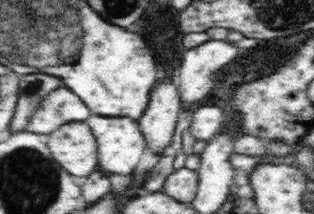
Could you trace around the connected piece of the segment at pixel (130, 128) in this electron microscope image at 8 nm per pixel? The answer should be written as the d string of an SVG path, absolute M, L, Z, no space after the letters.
M92 115L86 124L96 139L98 170L108 176L133 176L146 147L138 122Z

